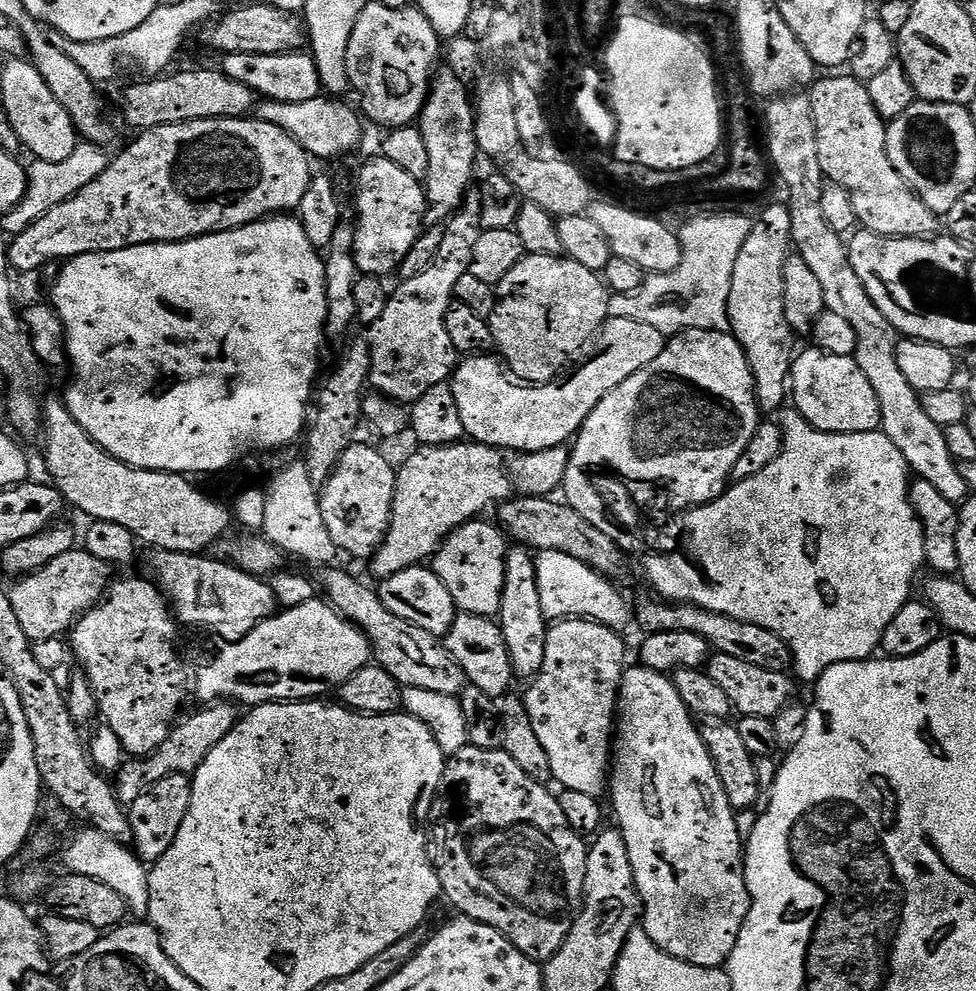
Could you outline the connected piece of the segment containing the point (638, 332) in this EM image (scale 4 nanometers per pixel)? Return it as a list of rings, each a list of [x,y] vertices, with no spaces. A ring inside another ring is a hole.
[[[609,318],[595,337],[594,347],[587,353],[589,356],[585,364],[577,363],[571,371],[549,384],[535,386],[513,382],[505,365],[495,355],[469,355],[459,361],[450,377],[454,402],[458,402],[458,414],[462,414],[464,431],[477,444],[489,444],[492,448],[516,452],[512,454],[541,452],[547,448],[567,445],[579,433],[586,418],[590,418],[594,406],[598,406],[598,402],[602,402],[602,398],[606,398],[610,390],[622,386],[622,382],[630,378],[630,374],[638,374],[638,370],[650,366],[650,362],[654,362],[654,358],[662,354],[665,343],[665,336],[654,330],[654,326],[646,326],[646,322],[634,322],[634,318]]]

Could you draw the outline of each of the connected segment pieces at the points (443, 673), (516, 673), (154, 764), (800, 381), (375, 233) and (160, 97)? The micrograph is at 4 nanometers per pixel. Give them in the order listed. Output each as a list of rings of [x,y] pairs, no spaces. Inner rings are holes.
[[[328,566],[324,572],[323,599],[327,600],[344,619],[360,628],[372,643],[375,663],[380,664],[404,688],[434,690],[434,694],[459,697],[465,686],[464,671],[444,647],[441,637],[430,634],[402,618],[390,614],[382,606],[382,598],[375,587],[355,580],[339,566]]]
[[[523,546],[509,547],[506,558],[506,578],[502,590],[502,602],[500,603],[500,614],[498,623],[502,630],[502,638],[506,638],[506,650],[510,654],[510,666],[512,675],[517,681],[530,682],[542,670],[542,662],[546,662],[546,638],[550,621],[544,616],[538,592],[538,564],[533,558],[533,553]]]
[[[217,701],[213,705],[201,707],[202,710],[186,717],[185,715],[167,736],[166,741],[162,742],[158,750],[151,755],[143,758],[128,758],[121,763],[114,776],[114,787],[116,796],[120,803],[127,806],[138,802],[150,786],[155,782],[160,782],[171,774],[195,775],[202,762],[210,754],[210,750],[226,738],[230,730],[240,719],[239,709],[229,701]]]
[[[809,346],[793,359],[790,400],[796,403],[793,404],[795,411],[819,432],[862,434],[880,428],[878,394],[874,394],[874,386],[870,386],[870,378],[862,374],[855,356],[839,356]]]
[[[382,154],[366,161],[356,180],[354,258],[357,273],[377,278],[387,277],[387,272],[395,273],[403,260],[413,255],[412,247],[417,247],[421,239],[427,213],[428,197],[421,181],[410,178],[406,170],[394,166]]]
[[[196,68],[193,72],[176,72],[142,80],[130,87],[124,94],[124,118],[137,131],[144,131],[158,126],[170,126],[174,122],[194,122],[210,118],[244,118],[257,103],[258,97],[250,90],[250,86],[242,86],[242,82],[234,82],[234,78],[225,75],[222,70],[216,72],[212,68]]]

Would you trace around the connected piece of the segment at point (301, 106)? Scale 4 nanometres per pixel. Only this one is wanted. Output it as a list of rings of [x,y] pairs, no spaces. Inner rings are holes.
[[[323,95],[310,102],[278,102],[277,100],[264,100],[259,105],[259,119],[278,126],[296,139],[304,147],[309,157],[320,160],[332,160],[343,152],[352,152],[360,144],[360,120],[357,109],[352,108],[340,98],[325,98]]]

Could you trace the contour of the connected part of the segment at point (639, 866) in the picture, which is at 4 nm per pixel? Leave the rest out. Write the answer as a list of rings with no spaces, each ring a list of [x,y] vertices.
[[[643,666],[629,667],[620,683],[618,697],[618,731],[614,736],[612,762],[610,765],[610,797],[612,808],[616,811],[618,830],[624,835],[626,850],[630,854],[630,866],[634,870],[634,882],[640,892],[642,908],[642,927],[646,934],[663,952],[679,960],[697,964],[703,968],[718,968],[727,965],[730,954],[738,942],[738,934],[748,917],[750,901],[748,887],[744,877],[744,861],[742,859],[742,832],[736,825],[737,809],[732,807],[730,798],[726,798],[726,790],[722,790],[722,782],[716,773],[714,762],[710,758],[708,748],[704,744],[701,729],[696,728],[697,721],[693,713],[678,698],[678,690],[665,673],[655,672]]]

